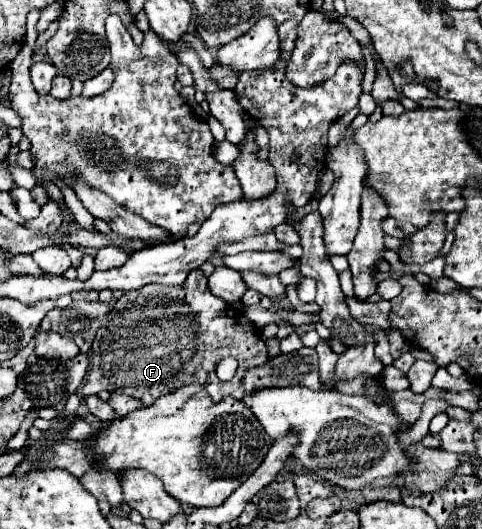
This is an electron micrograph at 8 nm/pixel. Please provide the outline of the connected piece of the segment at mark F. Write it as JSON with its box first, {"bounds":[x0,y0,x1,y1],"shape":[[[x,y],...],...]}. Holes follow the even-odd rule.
{"bounds":[82,269,268,405],"shape":[[[196,269],[180,287],[164,287],[162,291],[124,293],[106,317],[106,323],[96,331],[90,357],[92,367],[82,387],[82,393],[100,393],[106,389],[110,393],[126,393],[138,397],[144,405],[152,405],[160,395],[172,393],[174,389],[190,383],[204,385],[212,401],[222,401],[224,397],[242,399],[244,389],[240,387],[240,379],[244,375],[244,369],[266,363],[268,347],[260,339],[260,333],[254,327],[254,323],[244,315],[244,311],[238,311],[220,301],[216,295],[212,295],[212,291],[208,289],[208,277],[200,269]],[[224,357],[234,357],[238,361],[238,373],[232,381],[220,381],[216,377],[216,365]]]}

